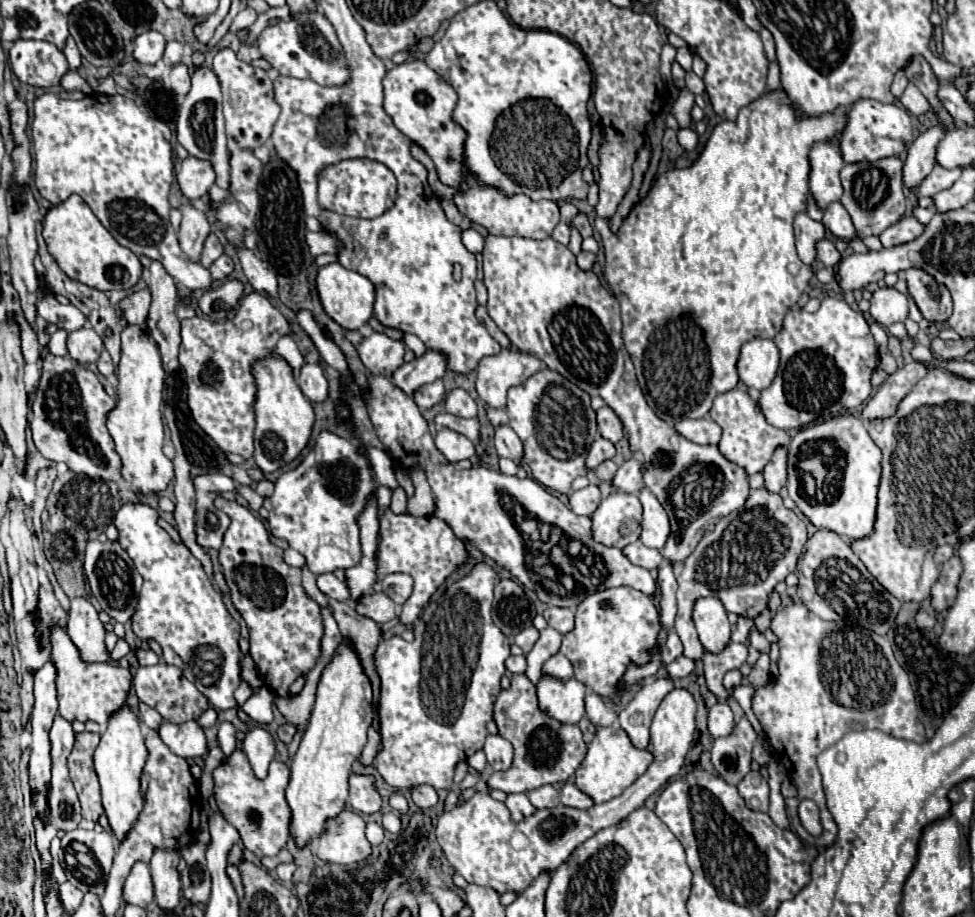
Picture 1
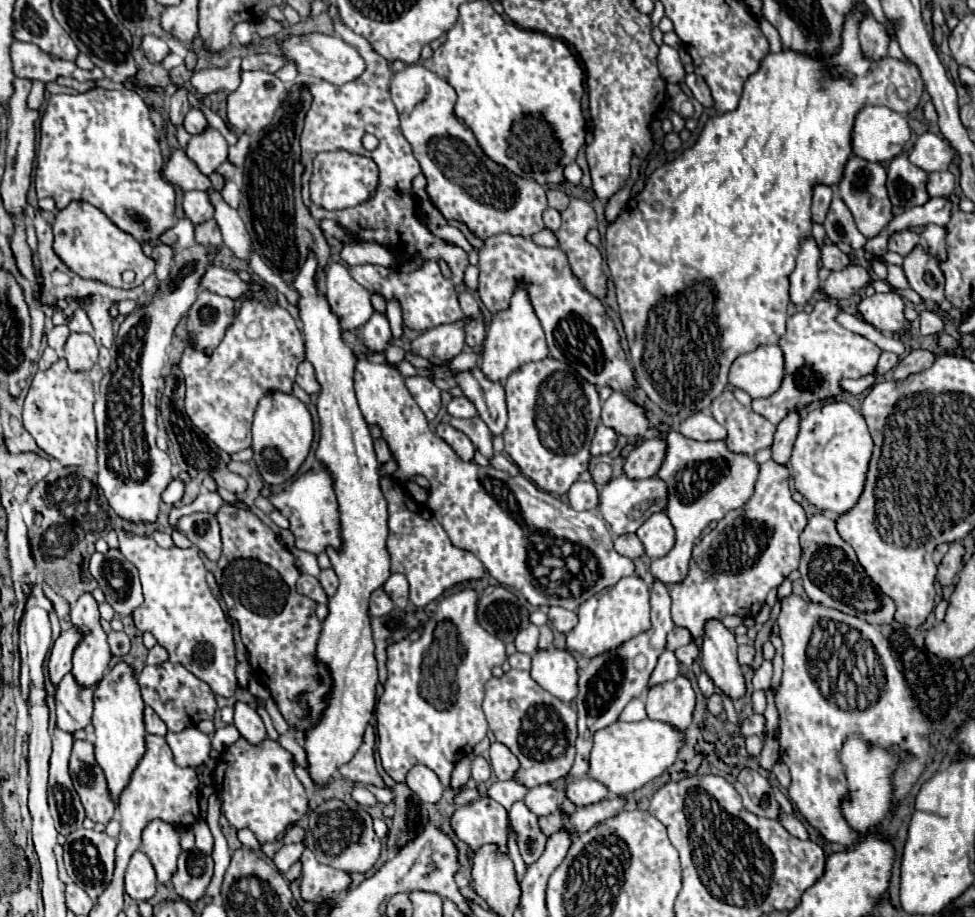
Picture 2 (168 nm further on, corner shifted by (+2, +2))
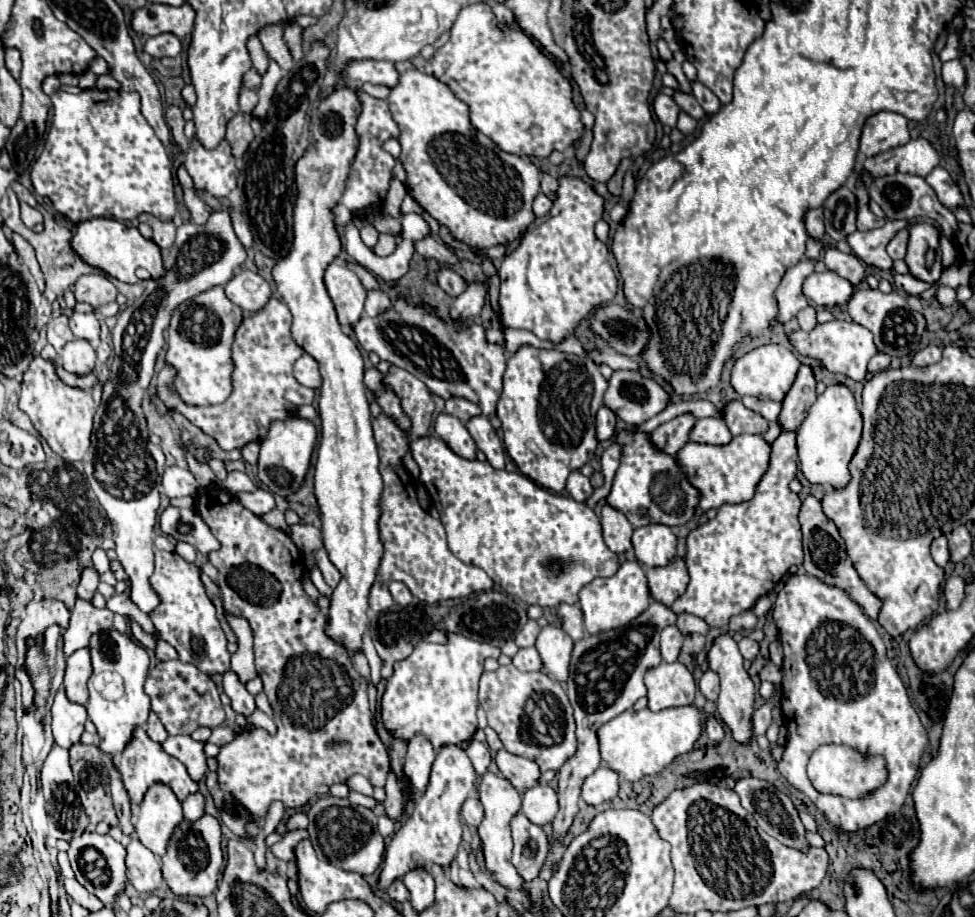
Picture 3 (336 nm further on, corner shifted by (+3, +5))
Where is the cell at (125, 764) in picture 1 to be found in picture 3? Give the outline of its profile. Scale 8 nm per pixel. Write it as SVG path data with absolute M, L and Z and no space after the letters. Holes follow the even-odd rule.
M113 628L91 636L89 648L93 660L93 674L89 678L87 712L97 728L97 734L101 736L101 752L115 758L115 754L119 754L131 742L135 728L147 724L151 706L149 696L143 692L143 684L149 670L149 656L143 646L135 644L133 638L123 636Z

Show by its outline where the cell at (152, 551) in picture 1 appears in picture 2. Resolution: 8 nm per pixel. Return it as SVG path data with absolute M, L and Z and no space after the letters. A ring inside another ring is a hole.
M118 533L122 555L136 565L144 589L144 603L132 611L134 625L150 631L156 641L168 649L170 661L184 665L196 677L206 681L216 695L234 695L238 681L234 675L234 639L232 627L220 609L218 599L210 593L204 579L206 567L198 549L162 549L148 537Z

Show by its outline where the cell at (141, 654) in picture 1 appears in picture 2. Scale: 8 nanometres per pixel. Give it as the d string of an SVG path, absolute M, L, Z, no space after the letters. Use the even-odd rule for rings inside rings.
M154 645L148 651L148 665L158 665L158 663L164 663L166 659L168 659L168 651L162 645Z

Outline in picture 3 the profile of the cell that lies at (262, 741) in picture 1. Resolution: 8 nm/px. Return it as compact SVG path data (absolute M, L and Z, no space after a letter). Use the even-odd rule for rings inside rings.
M227 672L223 674L223 690L225 694L231 698L231 708L237 712L237 714L243 714L243 716L251 716L255 712L255 700L253 696L245 690L245 686L237 680L237 676L233 672Z

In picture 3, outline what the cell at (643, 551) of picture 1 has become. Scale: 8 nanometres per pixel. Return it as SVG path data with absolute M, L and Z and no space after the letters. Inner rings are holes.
M603 506L601 512L601 526L603 526L603 538L605 544L615 552L615 554L623 554L627 550L631 550L631 534L633 534L633 526L629 524L629 520L613 510L611 506Z

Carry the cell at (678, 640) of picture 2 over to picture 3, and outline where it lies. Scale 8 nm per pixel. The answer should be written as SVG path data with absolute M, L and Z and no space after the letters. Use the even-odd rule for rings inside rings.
M679 614L675 626L679 628L679 632L683 632L683 636L687 636L687 634L703 634L705 636L709 632L709 626L701 618L691 616L691 614Z

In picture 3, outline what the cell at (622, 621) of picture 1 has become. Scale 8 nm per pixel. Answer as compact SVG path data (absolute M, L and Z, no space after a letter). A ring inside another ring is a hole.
M623 562L615 576L595 578L591 584L587 584L579 592L579 606L583 610L585 630L589 634L599 634L599 632L623 628L649 608L649 600L651 600L651 594L649 594L645 570L641 568L641 564L639 562Z

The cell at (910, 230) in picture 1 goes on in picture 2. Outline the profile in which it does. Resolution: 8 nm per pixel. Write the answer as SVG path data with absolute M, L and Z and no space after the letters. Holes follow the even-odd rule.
M900 231L892 235L892 239L888 241L888 249L906 257L918 243L920 243L920 237L914 231Z

